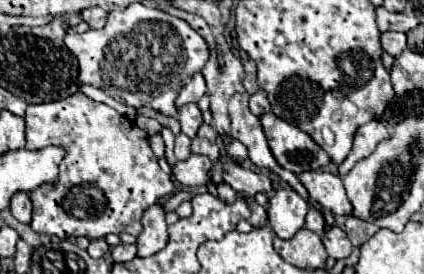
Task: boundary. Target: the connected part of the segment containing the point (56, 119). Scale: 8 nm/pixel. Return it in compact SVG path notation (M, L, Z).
M73 93L65 99L29 105L25 111L25 135L27 135L27 149L39 151L49 145L57 145L65 149L65 157L59 163L59 179L55 183L43 183L41 187L29 193L33 203L33 219L31 229L35 233L57 235L59 239L67 237L87 237L99 239L109 233L141 233L141 215L147 207L155 205L163 195L173 193L171 175L163 173L157 157L149 147L149 137L143 129L139 129L131 119L119 115L109 105L97 103L83 93Z

